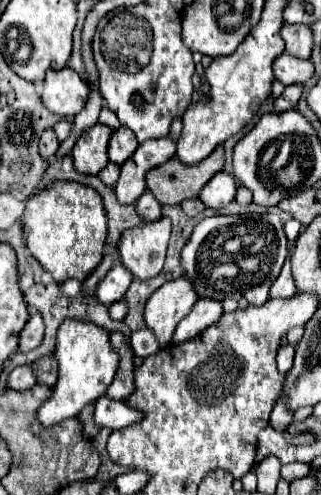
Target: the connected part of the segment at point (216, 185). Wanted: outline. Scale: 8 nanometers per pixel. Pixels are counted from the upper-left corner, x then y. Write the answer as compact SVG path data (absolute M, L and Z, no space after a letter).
M219 172L211 178L209 184L203 186L199 198L203 200L205 206L219 210L219 208L225 208L227 204L231 204L235 200L235 194L237 194L235 178L225 172Z

